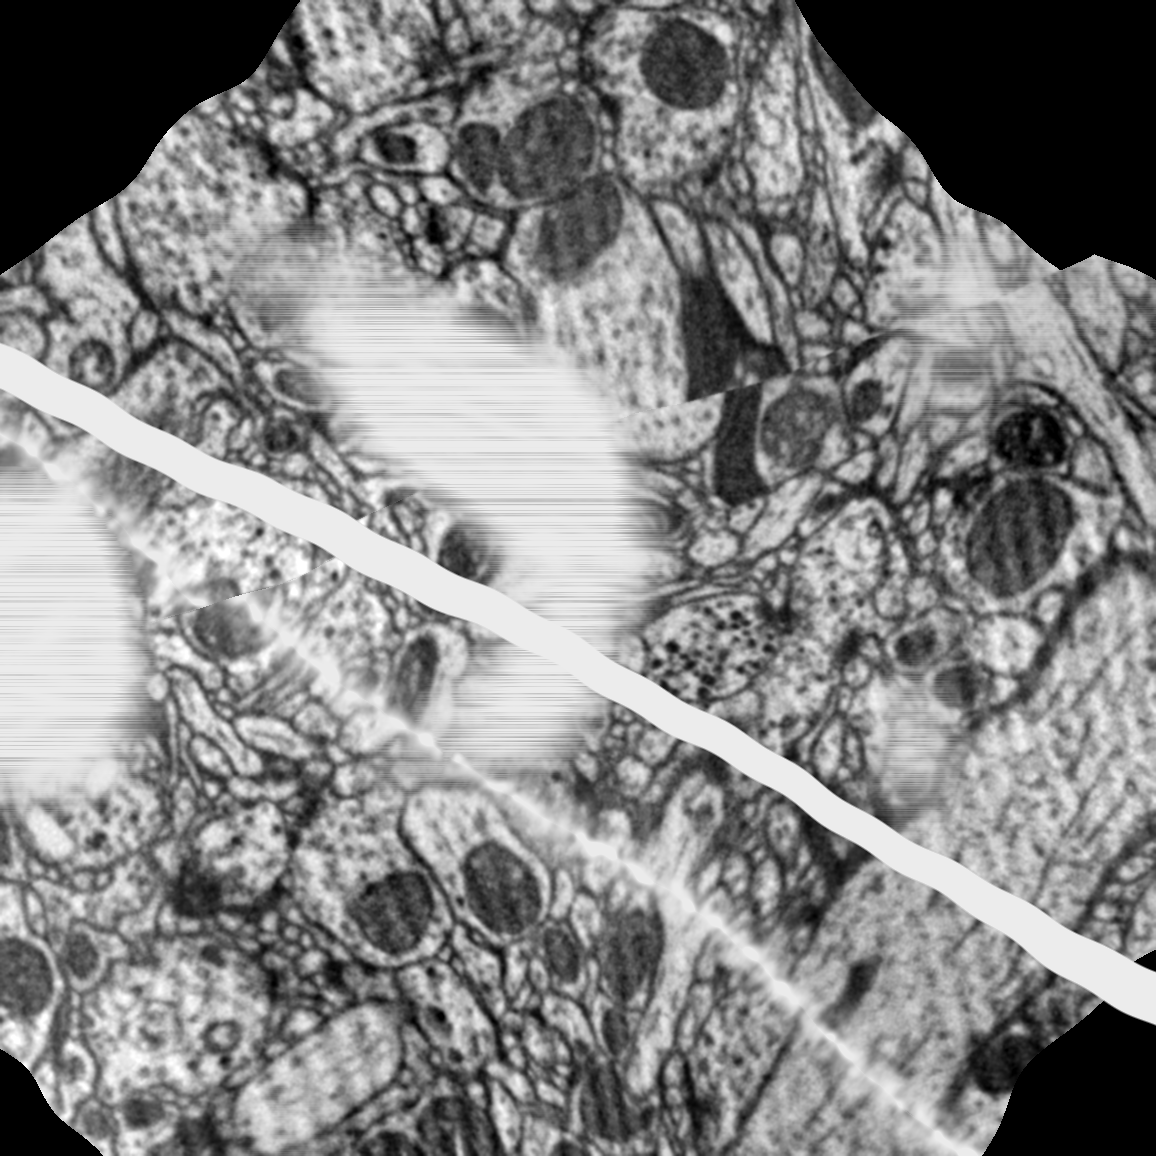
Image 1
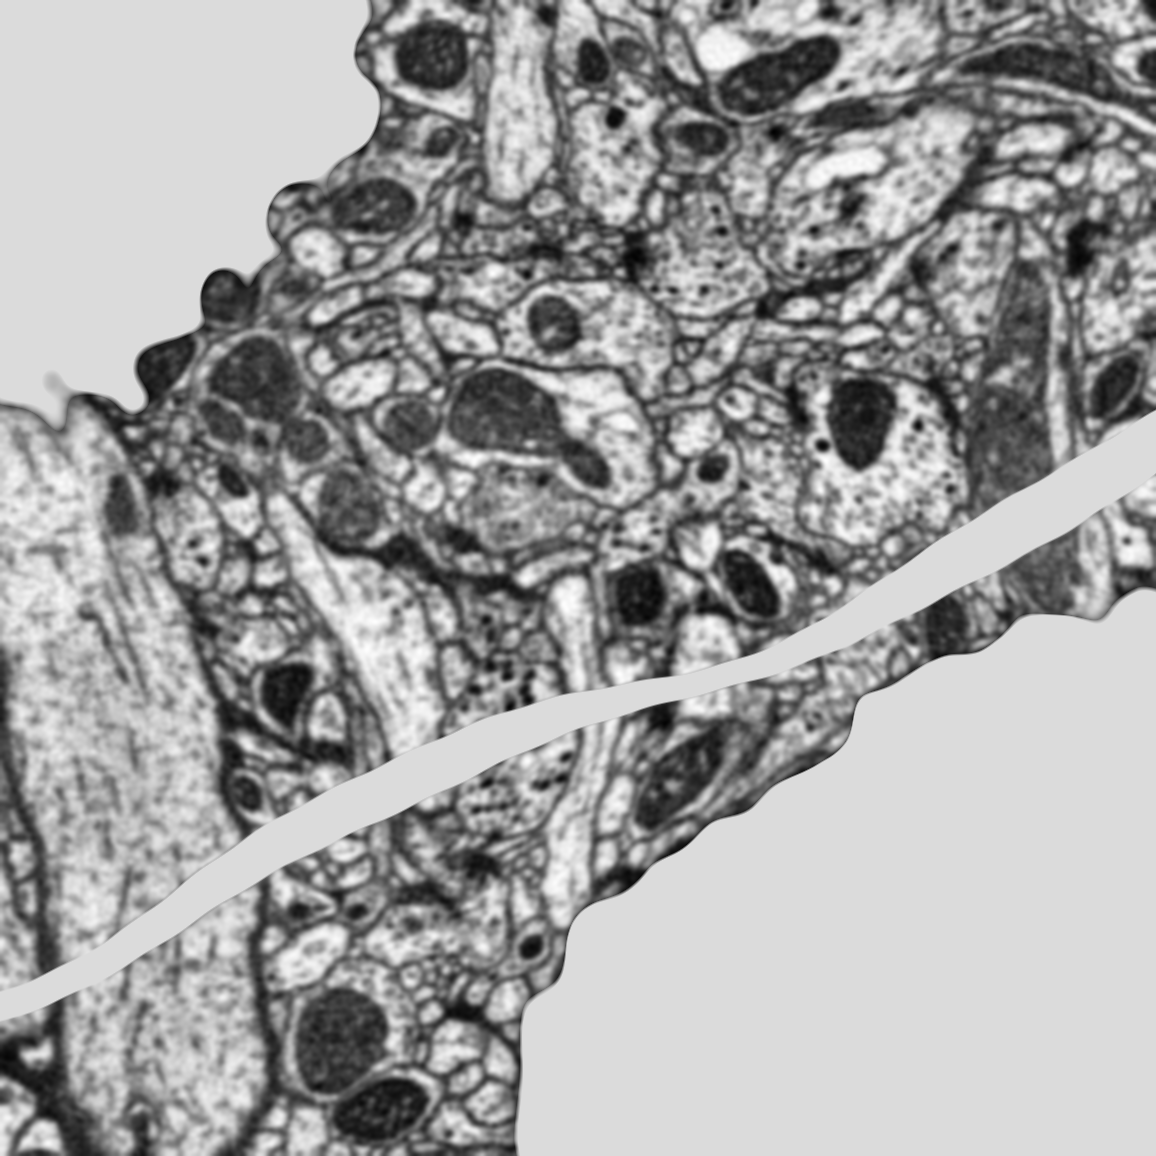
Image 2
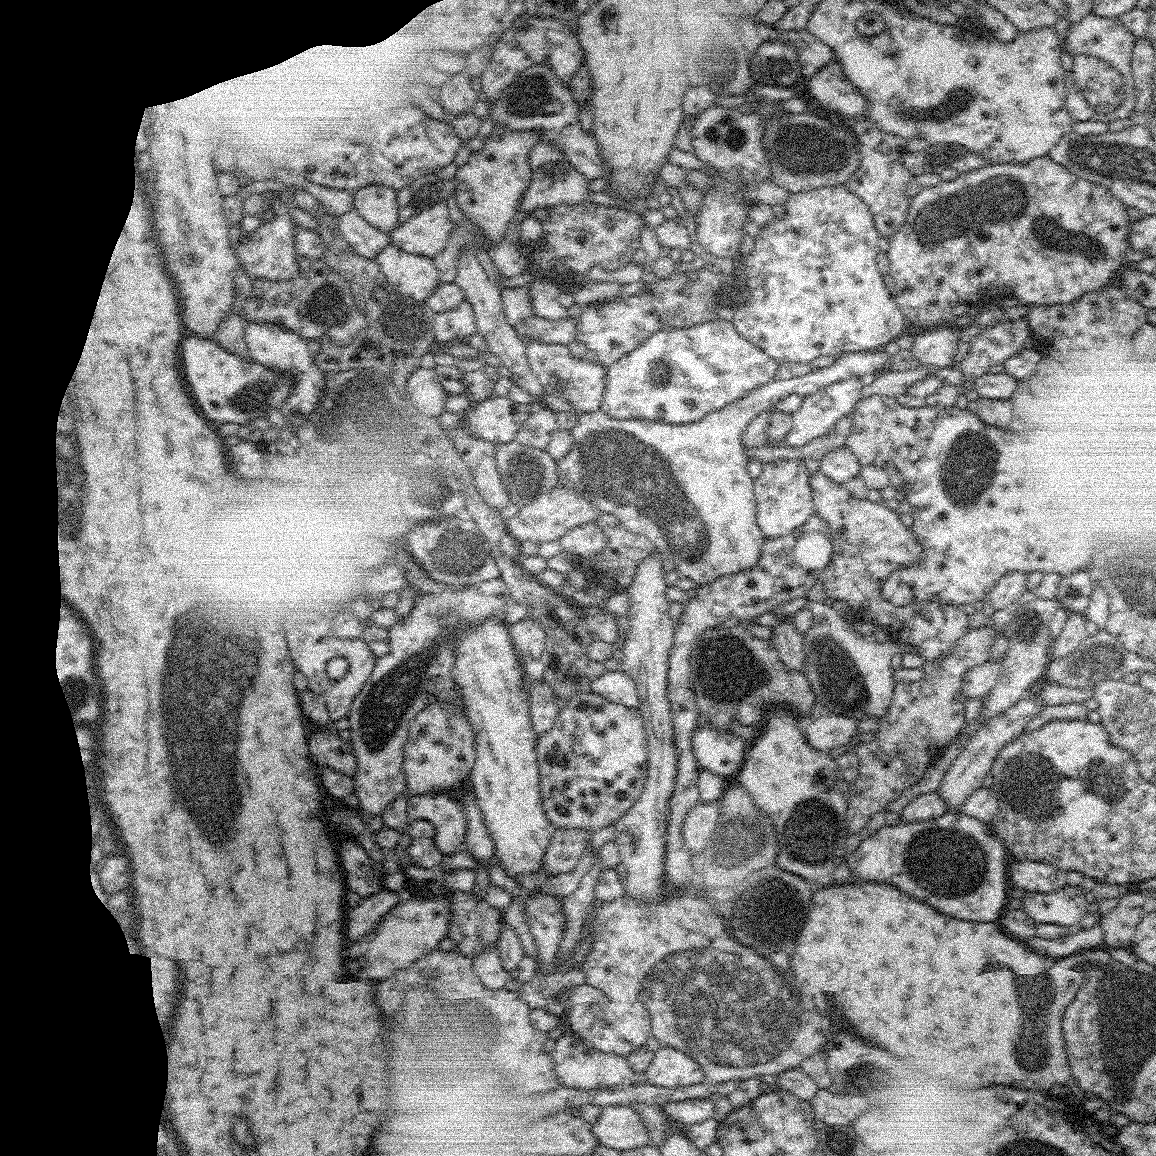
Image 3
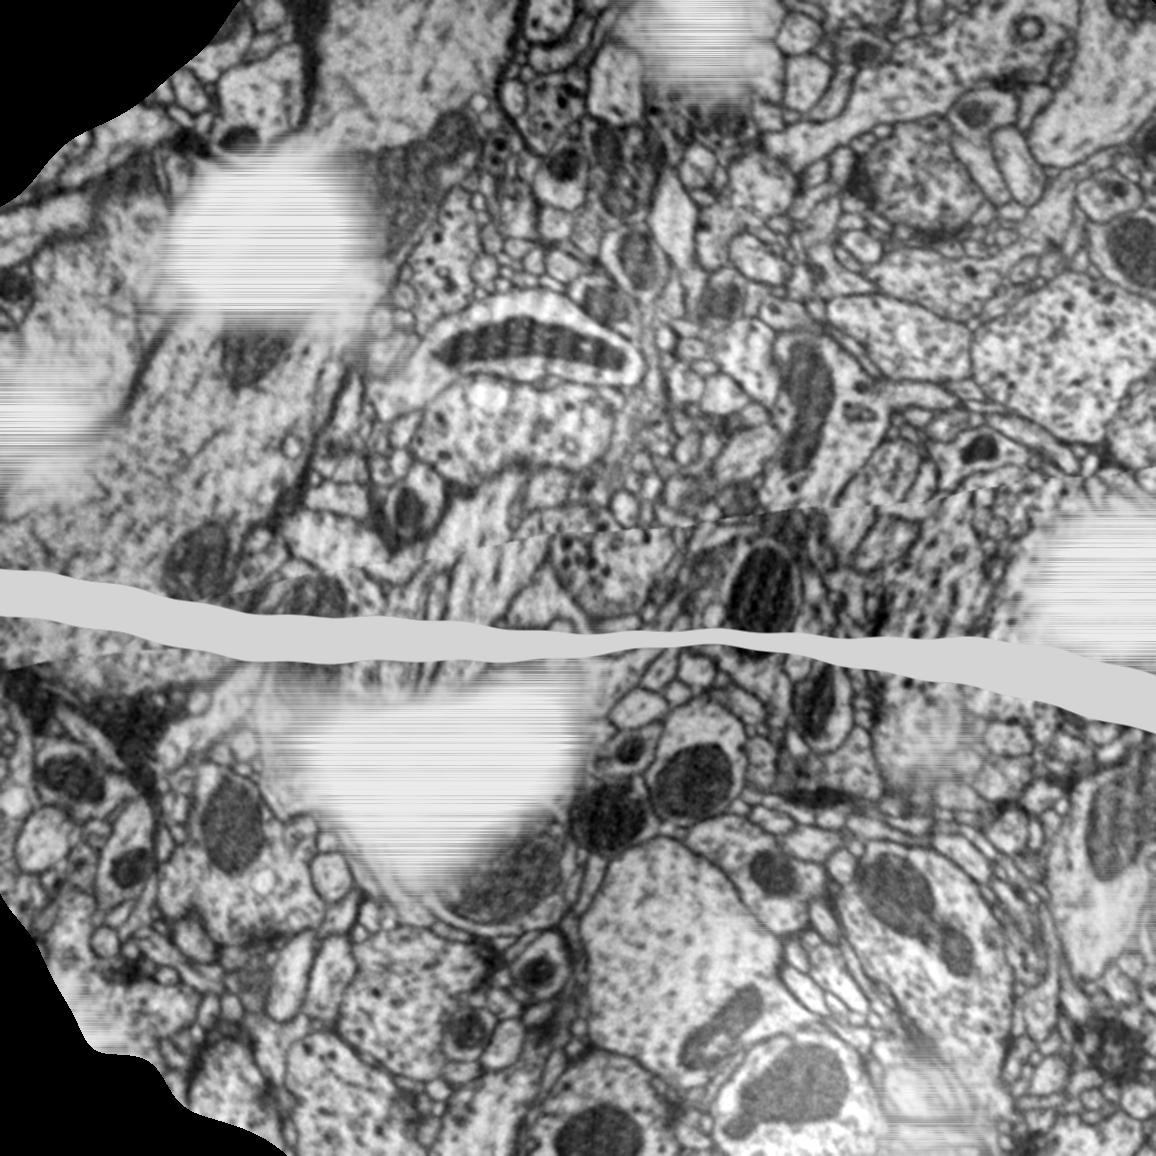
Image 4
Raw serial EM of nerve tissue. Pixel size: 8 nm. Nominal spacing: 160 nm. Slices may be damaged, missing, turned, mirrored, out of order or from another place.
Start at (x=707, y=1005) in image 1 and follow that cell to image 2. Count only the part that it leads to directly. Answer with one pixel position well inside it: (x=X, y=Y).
(x=237, y=498)

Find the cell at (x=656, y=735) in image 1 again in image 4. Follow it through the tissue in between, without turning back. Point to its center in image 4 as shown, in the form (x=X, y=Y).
(x=548, y=488)

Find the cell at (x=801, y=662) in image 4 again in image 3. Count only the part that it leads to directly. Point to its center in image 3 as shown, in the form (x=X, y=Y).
(x=786, y=639)

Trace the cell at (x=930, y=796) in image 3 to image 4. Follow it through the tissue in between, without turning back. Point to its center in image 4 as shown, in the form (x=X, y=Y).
(x=777, y=823)

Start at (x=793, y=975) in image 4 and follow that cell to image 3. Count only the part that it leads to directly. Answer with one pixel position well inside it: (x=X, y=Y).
(x=1094, y=940)

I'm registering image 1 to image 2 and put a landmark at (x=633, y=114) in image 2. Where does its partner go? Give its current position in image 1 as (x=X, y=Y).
(x=130, y=1061)

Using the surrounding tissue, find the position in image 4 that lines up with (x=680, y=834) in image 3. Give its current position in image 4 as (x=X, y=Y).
(x=600, y=712)

